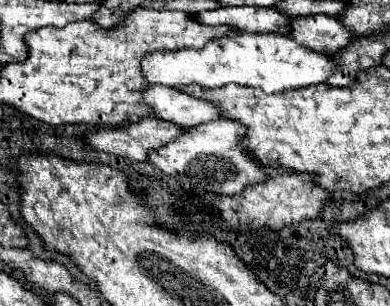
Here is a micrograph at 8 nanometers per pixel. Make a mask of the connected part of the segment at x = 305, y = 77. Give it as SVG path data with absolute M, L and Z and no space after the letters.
M228 34L214 38L204 48L182 48L182 50L156 50L152 54L146 54L140 62L142 76L148 84L164 84L164 86L184 86L184 84L198 84L202 88L220 88L230 82L240 86L258 86L266 94L292 90L292 88L306 88L324 82L330 72L334 72L334 64L330 56L326 54L314 54L302 46L296 46L296 42L288 36L278 34Z

